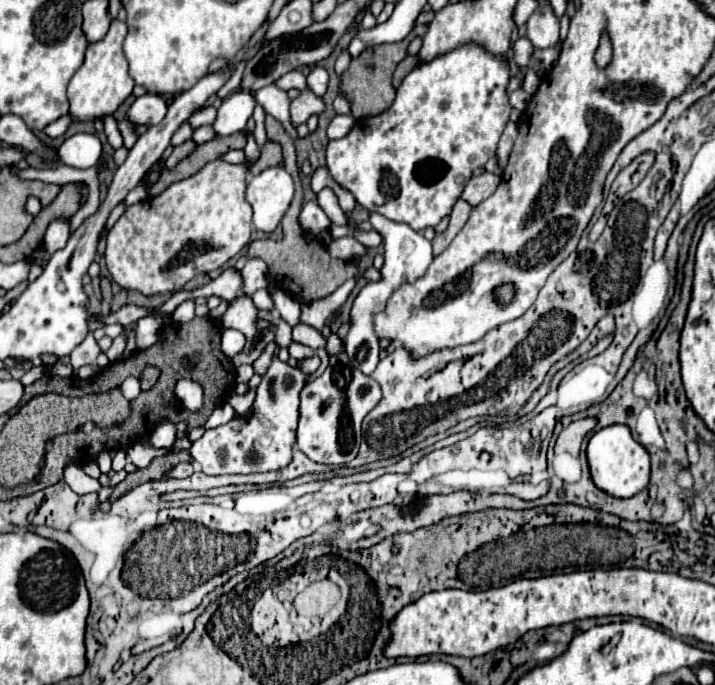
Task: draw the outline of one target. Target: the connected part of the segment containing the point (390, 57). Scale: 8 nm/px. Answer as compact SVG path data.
M417 24L407 38L403 38L401 42L393 42L393 44L379 44L379 46L371 46L365 52L361 52L357 58L351 60L351 66L341 74L341 94L349 100L351 104L351 114L353 118L367 118L367 116L375 116L381 114L383 110L387 110L393 104L395 98L395 88L391 86L391 76L393 70L397 68L397 64L407 56L407 46L413 38L417 36L425 36L427 32L427 24Z

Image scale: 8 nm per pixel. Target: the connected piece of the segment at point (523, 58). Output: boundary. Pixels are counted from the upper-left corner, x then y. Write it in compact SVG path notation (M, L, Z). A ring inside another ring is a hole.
M523 36L523 38L515 40L515 44L513 44L513 60L515 60L515 64L519 68L525 68L525 66L531 64L533 52L535 52L535 48L533 48L533 44L531 44L529 38Z

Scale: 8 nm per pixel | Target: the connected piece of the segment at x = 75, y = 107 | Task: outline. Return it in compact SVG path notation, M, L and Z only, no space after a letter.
M113 20L107 36L95 44L89 44L89 48L85 52L85 62L73 74L69 88L67 88L69 116L73 120L83 122L83 120L95 120L101 116L111 116L125 102L125 98L133 92L135 82L127 72L127 60L121 50L125 34L127 34L125 22Z

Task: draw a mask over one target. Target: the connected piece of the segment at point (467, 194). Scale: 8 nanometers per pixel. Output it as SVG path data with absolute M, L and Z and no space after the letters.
M491 172L477 174L477 176L473 176L473 178L467 182L461 198L467 200L471 206L477 206L479 202L483 202L485 198L489 198L489 196L495 192L499 180L501 180L501 178L499 178L497 174L491 174Z

